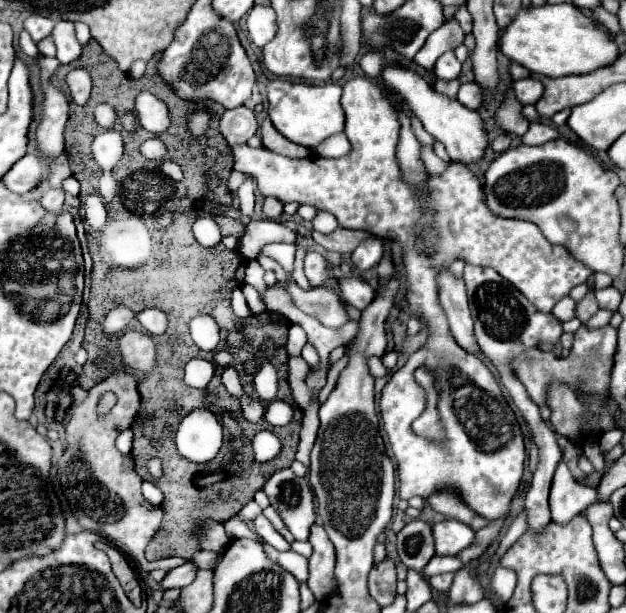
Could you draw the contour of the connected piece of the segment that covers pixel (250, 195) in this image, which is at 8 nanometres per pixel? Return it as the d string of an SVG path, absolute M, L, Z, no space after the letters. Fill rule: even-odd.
M248 176L248 178L242 182L242 186L238 188L236 194L238 194L240 210L250 216L252 210L254 210L254 180Z

